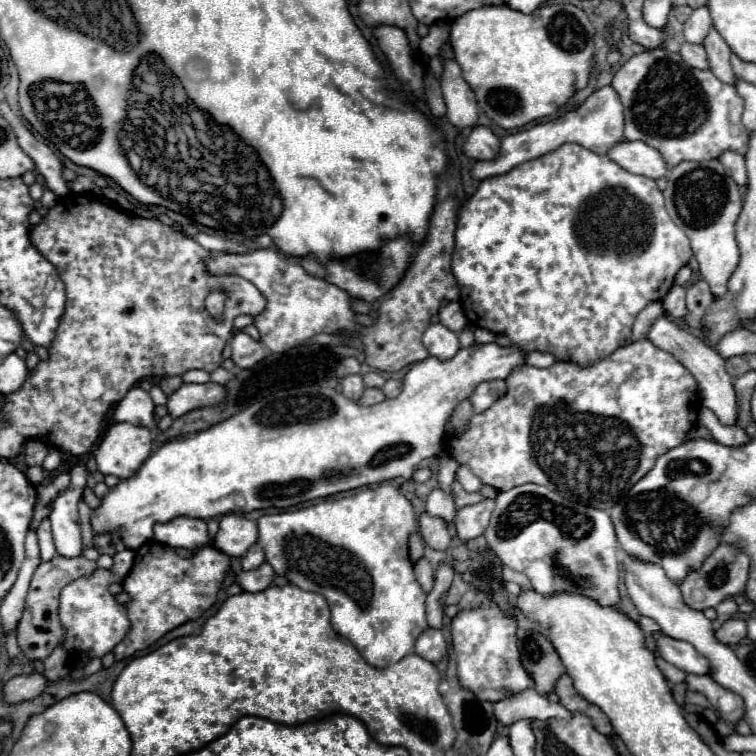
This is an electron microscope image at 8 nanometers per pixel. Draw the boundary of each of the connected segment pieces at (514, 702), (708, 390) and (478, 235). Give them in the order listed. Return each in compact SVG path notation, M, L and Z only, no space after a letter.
M535 688L525 690L523 694L513 694L511 698L495 704L497 724L509 726L515 720L531 718L531 720L561 720L569 722L571 712L567 712L559 702L549 702Z
M659 316L651 324L651 328L647 332L647 340L651 340L655 346L675 354L675 358L679 358L679 362L683 362L683 366L687 366L687 370L691 370L691 374L695 376L695 380L699 384L701 404L705 408L713 410L723 426L737 426L739 408L737 408L737 398L735 398L735 390L733 390L733 380L725 372L725 360L713 348L709 348L703 340L699 340L697 336L693 336L691 332L687 332L679 324L673 324L673 320L663 318L663 316Z
M563 144L561 148L539 156L535 160L523 162L501 176L485 178L477 192L461 206L457 214L457 232L455 232L455 250L453 250L453 274L461 288L461 306L467 314L467 320L479 328L491 330L495 334L507 334L513 344L525 348L525 350L539 350L539 352L553 352L557 350L559 356L571 354L571 362L587 364L593 360L599 360L619 346L623 346L631 336L631 326L635 322L635 316L653 300L661 300L663 294L673 286L675 274L679 268L683 268L689 258L693 256L689 238L675 226L671 216L665 210L665 198L663 192L657 188L655 180L639 174L631 174L623 170L619 164L611 162L607 156L595 154L579 144Z

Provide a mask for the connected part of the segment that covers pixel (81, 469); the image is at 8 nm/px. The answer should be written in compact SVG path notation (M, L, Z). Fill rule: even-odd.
M77 464L71 468L69 474L71 474L71 484L53 500L49 520L57 552L65 558L75 558L81 556L83 550L77 506L81 502L81 494L85 488L85 466Z

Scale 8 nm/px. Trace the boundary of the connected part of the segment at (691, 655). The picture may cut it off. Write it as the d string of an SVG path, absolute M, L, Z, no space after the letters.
M647 616L639 618L639 626L641 626L645 636L655 640L657 654L663 660L671 662L673 666L677 666L677 668L681 668L689 674L707 674L707 662L703 662L703 656L697 654L697 650L691 644L679 642L679 640L667 636L661 630L661 626L655 620L647 618Z

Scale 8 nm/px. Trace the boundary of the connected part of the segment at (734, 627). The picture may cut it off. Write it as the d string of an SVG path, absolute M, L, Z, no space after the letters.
M731 618L721 624L717 634L719 642L723 644L739 644L743 638L747 638L747 622L741 618Z

